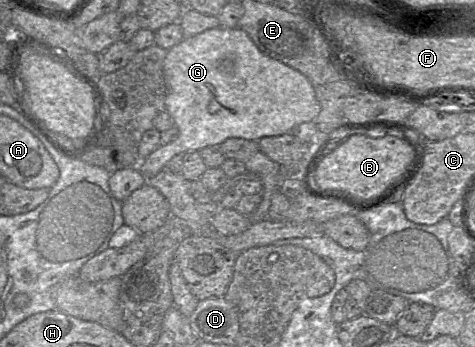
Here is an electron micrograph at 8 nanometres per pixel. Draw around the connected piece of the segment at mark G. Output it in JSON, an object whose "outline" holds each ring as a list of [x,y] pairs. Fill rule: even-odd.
{"outline":[[[218,27],[208,29],[192,37],[184,37],[180,43],[167,50],[164,60],[164,75],[166,82],[165,111],[169,113],[174,121],[174,126],[178,128],[179,137],[169,144],[162,144],[146,159],[142,159],[139,162],[137,168],[146,178],[150,178],[162,171],[166,163],[177,154],[185,154],[188,151],[201,151],[209,146],[220,146],[223,142],[230,138],[241,138],[258,142],[264,137],[279,136],[290,133],[291,129],[295,125],[314,121],[321,111],[321,105],[316,96],[315,86],[310,82],[310,80],[298,70],[265,55],[259,50],[249,35],[238,27]]]}

